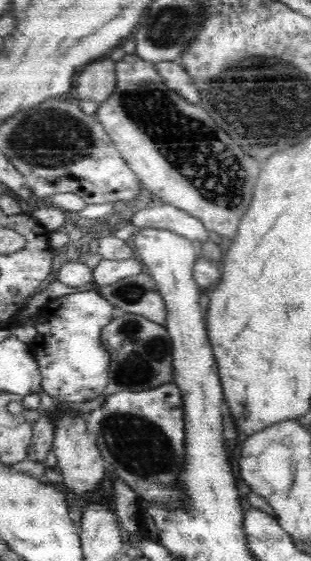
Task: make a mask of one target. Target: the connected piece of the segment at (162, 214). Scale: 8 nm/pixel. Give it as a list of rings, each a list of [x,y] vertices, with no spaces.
[[[164,203],[155,207],[147,206],[133,215],[122,215],[127,217],[127,222],[135,225],[138,229],[144,227],[169,229],[192,242],[205,243],[209,240],[209,232],[201,221],[169,204]]]

